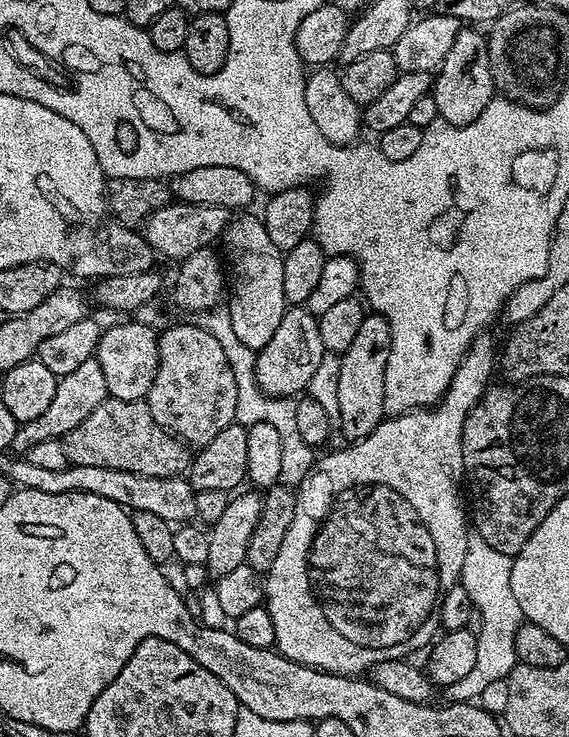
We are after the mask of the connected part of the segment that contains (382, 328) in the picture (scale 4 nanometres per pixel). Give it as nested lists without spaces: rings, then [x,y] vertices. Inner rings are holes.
[[[379,314],[365,315],[361,328],[354,342],[340,356],[338,384],[334,388],[336,394],[336,412],[338,428],[344,431],[345,441],[365,440],[386,416],[384,402],[384,374],[388,371],[392,334],[388,325],[388,317]]]

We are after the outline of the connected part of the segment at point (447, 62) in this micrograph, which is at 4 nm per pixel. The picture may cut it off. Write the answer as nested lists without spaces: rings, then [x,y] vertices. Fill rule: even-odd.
[[[472,26],[461,27],[454,46],[450,46],[450,54],[446,54],[432,81],[430,95],[434,98],[434,106],[438,106],[439,119],[454,126],[466,126],[486,110],[496,91],[485,33]]]

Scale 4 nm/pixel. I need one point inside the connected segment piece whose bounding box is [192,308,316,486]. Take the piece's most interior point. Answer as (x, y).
(253, 406)

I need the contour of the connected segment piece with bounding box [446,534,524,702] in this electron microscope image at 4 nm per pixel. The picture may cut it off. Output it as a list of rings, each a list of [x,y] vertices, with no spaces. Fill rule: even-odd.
[[[469,535],[468,553],[460,571],[459,583],[463,584],[464,589],[470,594],[473,609],[480,613],[482,630],[476,638],[478,662],[474,662],[474,670],[470,670],[470,674],[466,674],[462,682],[447,685],[449,701],[475,701],[490,682],[507,680],[518,663],[516,635],[520,632],[524,615],[518,606],[518,598],[514,598],[514,590],[510,590],[512,562],[513,557],[494,550],[494,546],[486,546],[486,542],[480,536]]]

